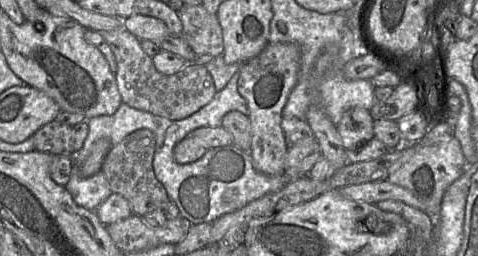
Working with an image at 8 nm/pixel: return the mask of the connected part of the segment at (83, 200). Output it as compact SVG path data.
M237 71L227 85L218 91L213 99L191 116L181 120L170 120L146 111L137 110L122 103L112 115L102 115L86 119L89 130L80 150L70 156L73 168L65 188L75 203L88 210L95 211L112 193L102 171L85 178L80 168L90 155L94 143L101 138L109 138L112 146L118 144L124 137L138 129L148 129L155 136L155 152L153 170L156 178L162 183L170 201L179 209L179 215L189 220L193 225L203 222L212 223L222 215L236 211L248 203L270 193L279 191L289 181L283 175L266 175L253 167L249 151L243 151L234 144L210 148L197 161L179 164L174 159L174 147L192 131L204 127L222 126L222 119L230 111L239 111L249 115L246 100L238 92L240 71Z

